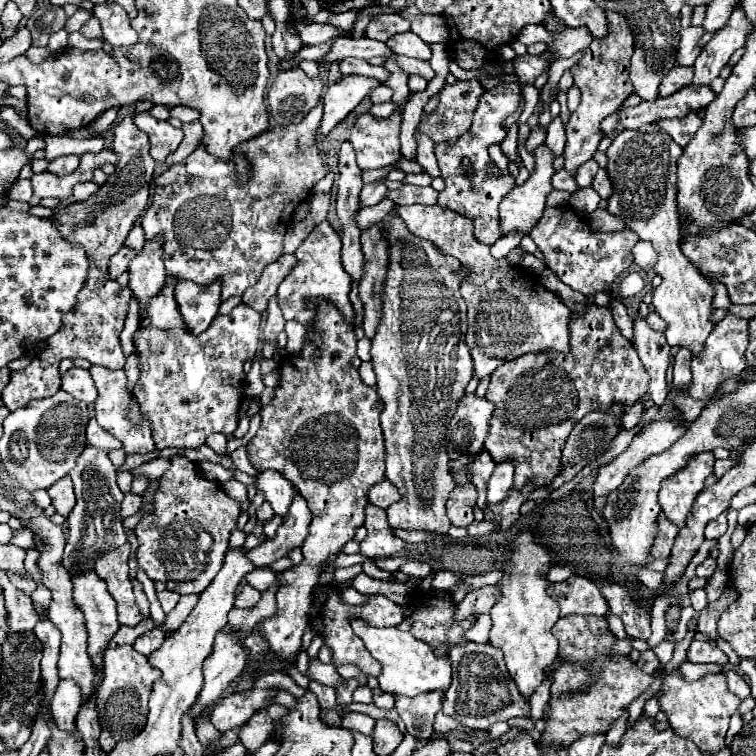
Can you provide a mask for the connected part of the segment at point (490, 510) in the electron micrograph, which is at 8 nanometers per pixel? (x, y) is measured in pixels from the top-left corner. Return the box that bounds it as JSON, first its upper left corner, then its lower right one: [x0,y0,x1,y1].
[484,481,534,531]

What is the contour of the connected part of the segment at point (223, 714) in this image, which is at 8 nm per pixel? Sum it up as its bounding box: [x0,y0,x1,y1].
[210,689,296,733]

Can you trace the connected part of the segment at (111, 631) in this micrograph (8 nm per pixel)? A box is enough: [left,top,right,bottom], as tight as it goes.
[72,571,118,687]

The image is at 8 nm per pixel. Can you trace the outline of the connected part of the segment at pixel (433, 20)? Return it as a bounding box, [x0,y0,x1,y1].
[400,5,448,45]

